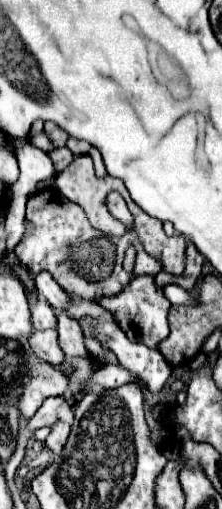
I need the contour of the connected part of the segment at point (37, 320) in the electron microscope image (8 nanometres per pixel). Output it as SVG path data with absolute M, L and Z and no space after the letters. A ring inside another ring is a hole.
M39 300L37 304L33 304L31 308L31 322L35 326L35 330L49 330L49 328L57 328L57 318L53 314L53 308L45 302L45 300Z

